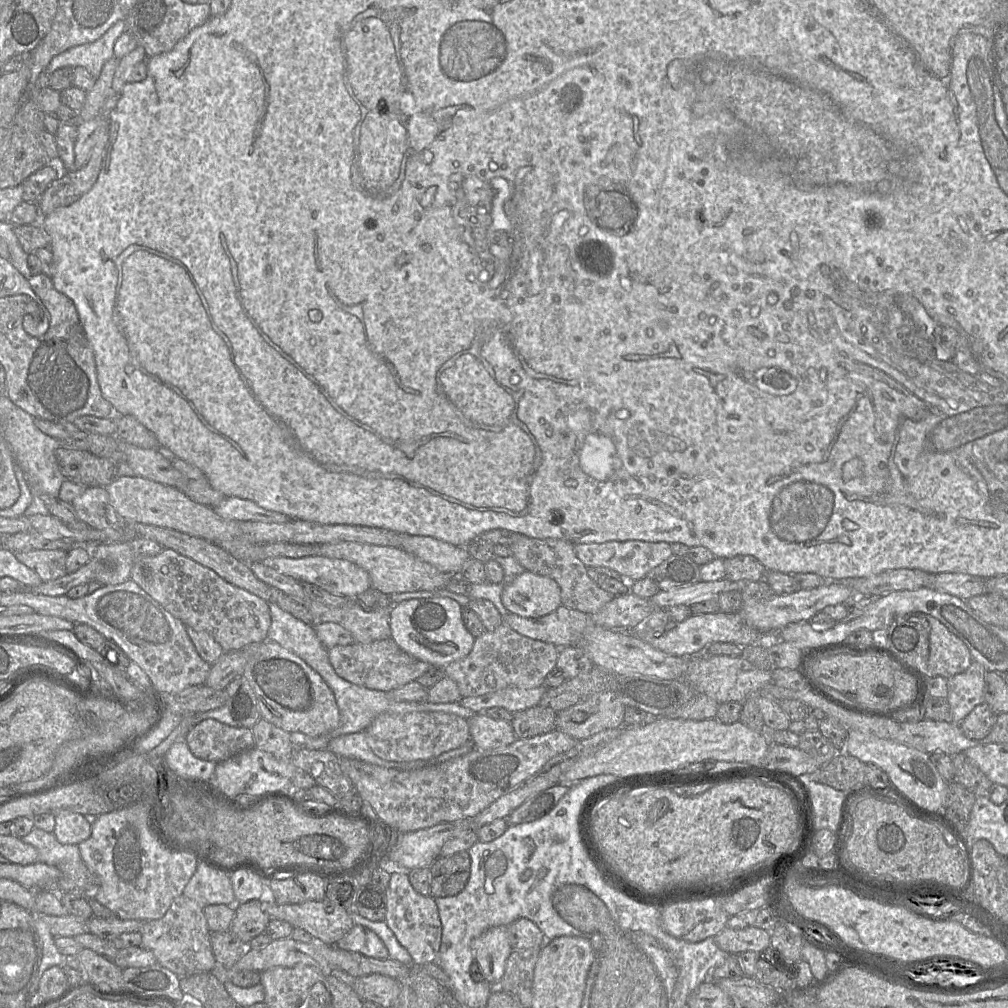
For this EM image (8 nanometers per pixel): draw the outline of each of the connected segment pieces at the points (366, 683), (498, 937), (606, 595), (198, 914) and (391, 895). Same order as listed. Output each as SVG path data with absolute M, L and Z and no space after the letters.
M392 638L369 644L335 646L328 650L328 657L335 672L341 678L358 686L384 692L416 681L429 670L437 668L407 654Z
M509 927L489 928L471 942L471 950L485 980L488 983L499 982L504 975L506 961L513 951L509 940Z
M514 533L509 549L512 556L534 574L547 576L557 582L561 589L562 605L579 612L593 615L614 599L614 595L600 588L588 575L587 567L577 557L574 545L559 539L537 539Z
M183 895L176 897L163 917L143 922L140 932L142 936L140 947L150 950L158 964L179 977L211 972L216 965L210 943L211 932L203 908L190 898Z
M408 871L393 872L386 889L385 922L398 942L409 952L415 966L438 961L442 927L435 899L419 894L411 885Z

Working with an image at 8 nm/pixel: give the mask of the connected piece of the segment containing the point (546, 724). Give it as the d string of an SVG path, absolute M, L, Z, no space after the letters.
M540 705L513 713L511 726L518 739L527 739L556 729L557 712Z

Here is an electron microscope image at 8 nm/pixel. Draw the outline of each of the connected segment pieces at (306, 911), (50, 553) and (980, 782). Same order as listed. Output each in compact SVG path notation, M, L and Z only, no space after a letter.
M327 899L301 904L278 904L270 900L265 903L265 911L271 919L284 920L327 945L336 946L355 925L347 910Z
M31 550L14 553L16 558L35 571L43 582L55 580L68 573L66 570L66 550Z
M964 752L952 756L954 781L973 792L976 797L988 797L992 782Z

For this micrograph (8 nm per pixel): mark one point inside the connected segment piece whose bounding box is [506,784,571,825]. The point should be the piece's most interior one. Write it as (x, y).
(540, 804)

